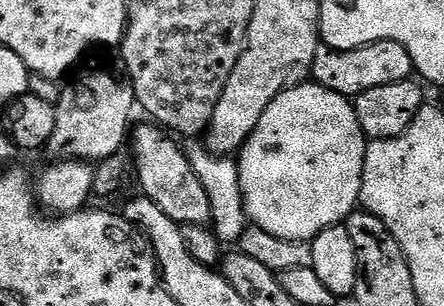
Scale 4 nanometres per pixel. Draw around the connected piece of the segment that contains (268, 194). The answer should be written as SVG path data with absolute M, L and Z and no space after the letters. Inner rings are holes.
M311 80L283 90L270 108L262 112L258 128L254 128L238 155L249 223L284 241L302 243L311 243L326 228L347 223L360 200L365 149L366 139L358 124L355 105L344 95L330 92L330 88L322 88Z

